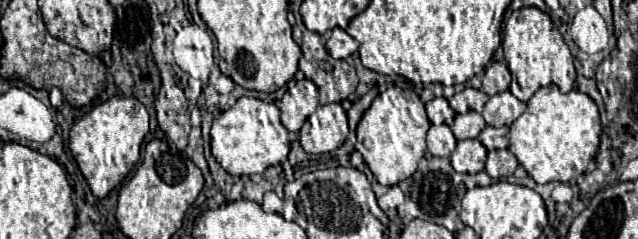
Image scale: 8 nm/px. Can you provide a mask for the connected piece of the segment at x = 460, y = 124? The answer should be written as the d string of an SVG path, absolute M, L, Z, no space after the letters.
M468 111L464 115L456 115L452 131L454 131L454 137L458 141L462 141L462 139L476 139L484 127L486 127L486 123L484 123L482 115L476 111Z

